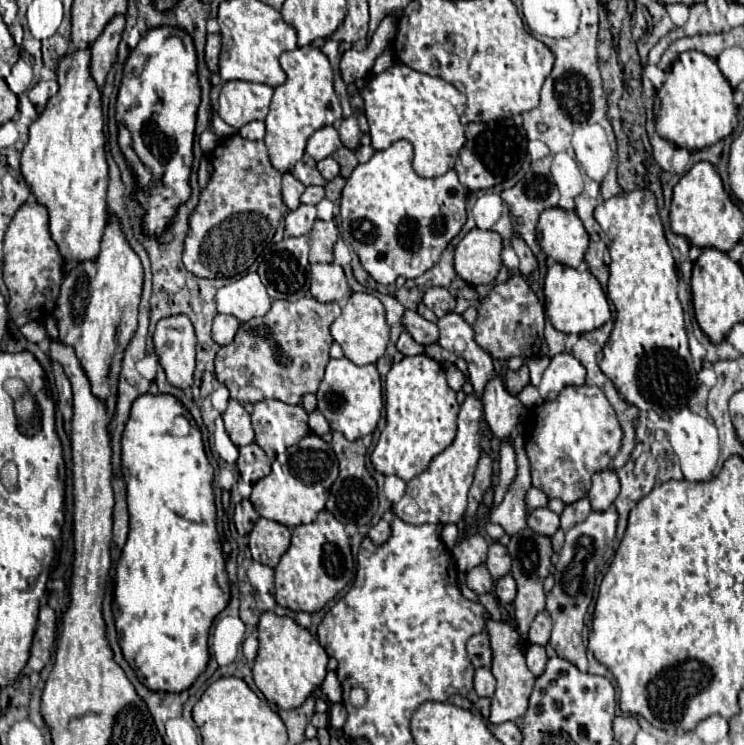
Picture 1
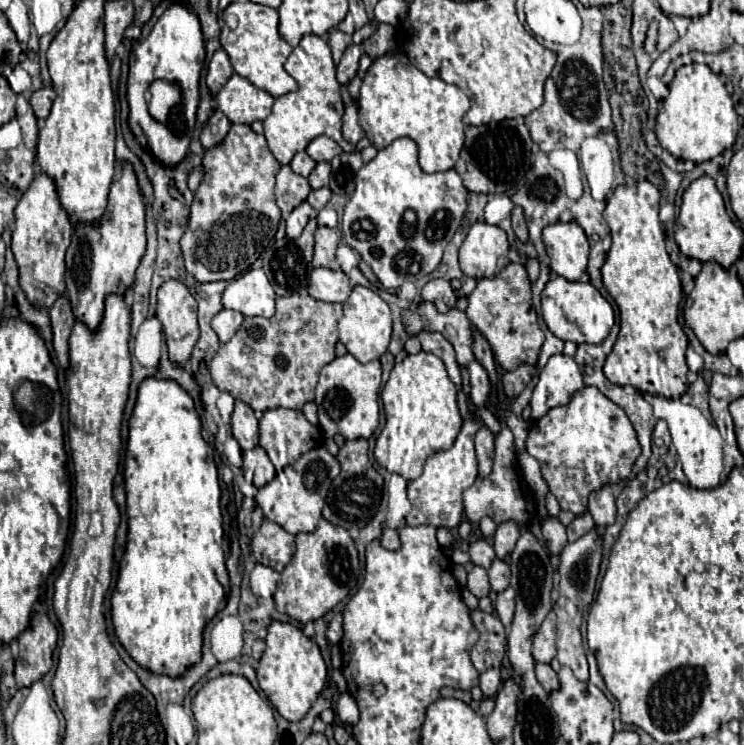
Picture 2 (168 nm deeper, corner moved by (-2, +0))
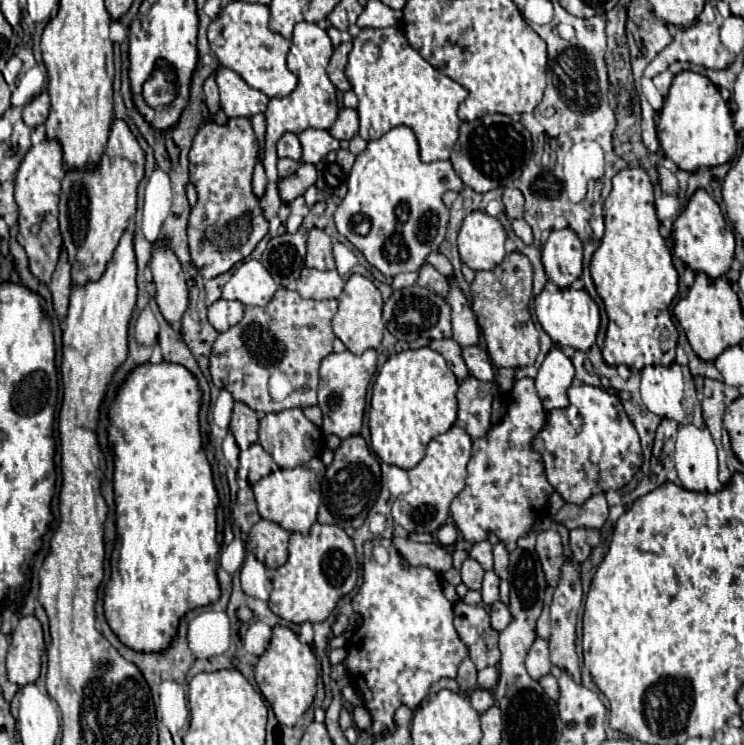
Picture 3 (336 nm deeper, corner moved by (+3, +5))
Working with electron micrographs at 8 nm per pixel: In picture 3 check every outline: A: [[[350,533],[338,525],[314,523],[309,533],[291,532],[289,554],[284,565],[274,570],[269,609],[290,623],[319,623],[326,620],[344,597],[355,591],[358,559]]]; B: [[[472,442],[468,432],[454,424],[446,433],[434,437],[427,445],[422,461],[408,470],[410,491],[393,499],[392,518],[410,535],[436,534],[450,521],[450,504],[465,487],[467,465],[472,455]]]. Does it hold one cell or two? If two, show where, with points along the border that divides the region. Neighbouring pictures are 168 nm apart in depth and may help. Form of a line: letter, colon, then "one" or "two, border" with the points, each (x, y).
A: one
B: one

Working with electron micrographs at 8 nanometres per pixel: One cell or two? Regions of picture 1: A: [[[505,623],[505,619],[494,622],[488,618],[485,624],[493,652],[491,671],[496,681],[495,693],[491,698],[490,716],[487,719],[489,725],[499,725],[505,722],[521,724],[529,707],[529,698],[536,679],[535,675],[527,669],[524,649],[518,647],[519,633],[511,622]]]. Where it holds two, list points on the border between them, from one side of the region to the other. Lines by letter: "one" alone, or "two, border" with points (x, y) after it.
A: one

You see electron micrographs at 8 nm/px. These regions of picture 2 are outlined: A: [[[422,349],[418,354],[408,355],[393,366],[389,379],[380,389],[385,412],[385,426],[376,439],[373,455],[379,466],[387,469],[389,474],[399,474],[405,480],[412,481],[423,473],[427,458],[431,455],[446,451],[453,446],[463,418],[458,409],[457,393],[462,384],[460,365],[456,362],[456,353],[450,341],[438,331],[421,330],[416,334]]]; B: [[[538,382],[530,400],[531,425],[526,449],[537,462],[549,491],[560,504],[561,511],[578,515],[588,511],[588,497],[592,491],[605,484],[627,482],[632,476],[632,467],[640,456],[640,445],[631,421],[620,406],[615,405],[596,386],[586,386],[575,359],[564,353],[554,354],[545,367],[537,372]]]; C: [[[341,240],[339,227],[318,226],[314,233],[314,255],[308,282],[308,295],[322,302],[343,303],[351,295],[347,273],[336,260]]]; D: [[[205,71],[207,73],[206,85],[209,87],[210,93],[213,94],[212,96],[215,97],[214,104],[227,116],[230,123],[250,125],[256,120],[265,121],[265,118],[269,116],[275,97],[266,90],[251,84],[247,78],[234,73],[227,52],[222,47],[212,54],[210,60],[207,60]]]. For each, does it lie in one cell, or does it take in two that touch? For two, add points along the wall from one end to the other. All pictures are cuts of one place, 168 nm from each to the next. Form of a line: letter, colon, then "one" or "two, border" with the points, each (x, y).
A: two, border (422, 349), (434, 353), (443, 362), (446, 375), (458, 388)
B: two, border (585, 385), (575, 391), (566, 403), (551, 407), (543, 415), (531, 421)
C: two, border (313, 268), (323, 266), (331, 269), (340, 269)
D: two, border (233, 72), (215, 94), (215, 97)

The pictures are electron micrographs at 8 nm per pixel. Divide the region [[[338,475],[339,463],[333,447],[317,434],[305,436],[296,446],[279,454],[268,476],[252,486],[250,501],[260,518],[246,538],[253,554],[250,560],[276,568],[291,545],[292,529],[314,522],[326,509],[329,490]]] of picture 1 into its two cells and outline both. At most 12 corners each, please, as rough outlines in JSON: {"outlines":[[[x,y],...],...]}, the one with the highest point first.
{"outlines":[[[312,433],[252,486],[260,517],[289,529],[326,509],[333,447]],[[260,517],[246,538],[251,561],[276,568],[292,529]]]}

